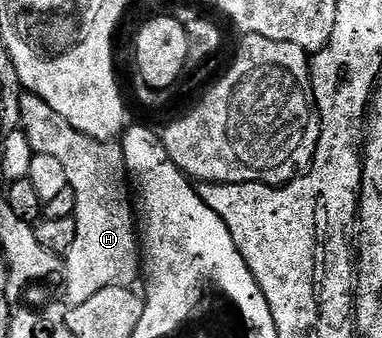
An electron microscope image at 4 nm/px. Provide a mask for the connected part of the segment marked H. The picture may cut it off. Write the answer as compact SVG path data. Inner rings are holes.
M27 93L22 97L20 127L35 154L55 157L61 165L66 165L66 181L76 190L74 218L78 234L74 236L74 245L70 245L62 257L63 298L71 306L77 307L107 287L135 284L136 274L142 271L142 247L138 242L137 220L136 223L132 220L130 180L119 142L95 139L74 129L74 125L70 125L62 113L54 113L54 109L50 109L42 97Z

